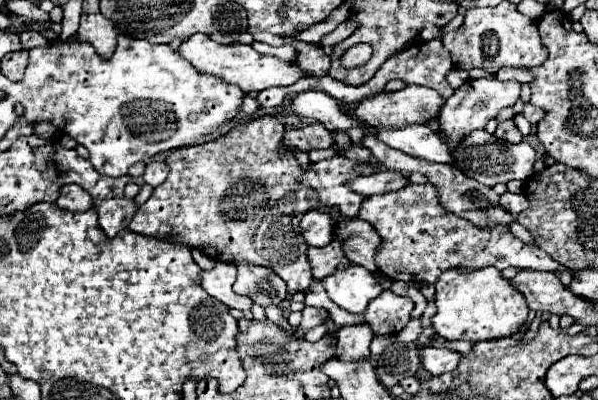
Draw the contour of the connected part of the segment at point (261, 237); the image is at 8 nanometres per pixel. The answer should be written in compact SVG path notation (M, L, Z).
M257 116L249 122L237 124L231 132L219 136L217 140L173 150L165 160L171 168L167 180L157 186L151 198L137 210L129 230L153 238L169 238L169 234L177 236L181 242L191 244L217 262L247 262L265 266L287 282L287 290L291 294L307 294L313 282L313 274L307 260L309 246L301 236L299 222L311 206L319 206L319 198L315 190L299 182L299 176L303 176L307 170L297 164L291 152L281 150L283 134L285 126L279 122L279 118Z

